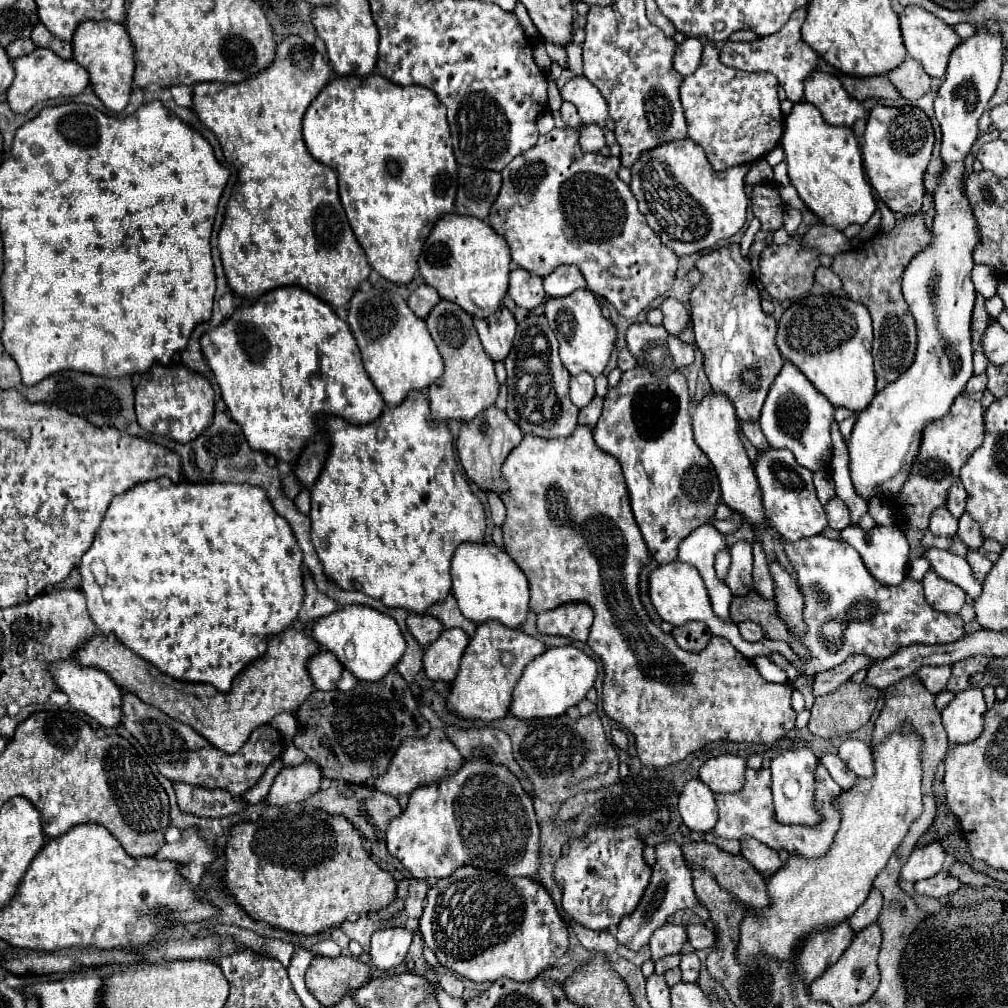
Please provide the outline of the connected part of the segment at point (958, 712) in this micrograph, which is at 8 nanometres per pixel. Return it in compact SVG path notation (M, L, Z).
M968 688L958 692L954 700L942 710L942 724L948 740L954 744L972 742L980 736L984 726L986 702L980 688Z

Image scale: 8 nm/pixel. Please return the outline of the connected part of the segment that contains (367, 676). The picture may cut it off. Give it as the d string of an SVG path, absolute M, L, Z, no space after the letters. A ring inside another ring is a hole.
M360 604L338 608L336 612L320 618L310 634L322 648L334 652L344 668L354 672L358 680L368 682L384 678L406 652L406 638L396 620L370 606Z

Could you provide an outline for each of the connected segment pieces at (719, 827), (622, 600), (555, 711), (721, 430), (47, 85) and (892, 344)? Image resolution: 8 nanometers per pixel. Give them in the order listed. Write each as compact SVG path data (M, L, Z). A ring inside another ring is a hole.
M824 766L816 768L816 810L822 817L821 824L816 826L784 826L776 820L776 814L772 814L772 776L770 768L760 768L752 770L747 767L745 772L744 788L736 794L714 794L716 804L718 804L718 824L714 826L714 834L718 838L756 838L762 844L770 846L772 850L786 850L786 852L800 852L806 858L822 856L828 852L832 838L838 830L838 812L830 808L830 802L836 800L842 794L842 788L832 780L828 770Z
M578 426L574 430L574 434L566 436L566 438L538 438L538 436L532 436L532 434L526 434L522 438L522 442L510 452L510 456L504 460L504 466L502 466L502 476L504 480L508 482L508 492L500 494L504 506L506 506L506 520L502 524L502 536L504 536L504 546L506 550L510 552L510 556L520 564L520 568L524 570L526 578L528 578L528 586L530 586L530 610L540 614L544 610L550 610L550 608L556 608L564 602L586 602L594 608L594 624L590 628L590 636L588 636L588 644L590 648L602 658L604 662L604 710L606 714L618 722L620 726L624 726L626 730L630 730L634 736L636 736L636 752L638 752L638 758L644 766L648 768L664 768L664 766L670 766L670 764L676 764L680 760L684 760L690 752L702 748L704 744L708 742L716 742L716 740L724 740L724 742L736 742L736 744L772 744L776 742L778 738L782 738L786 732L790 732L794 728L794 722L796 722L796 712L790 704L792 700L792 686L790 684L772 684L772 682L766 682L758 670L754 668L752 660L744 658L726 638L722 636L712 636L710 644L702 650L702 652L686 652L682 650L672 634L666 634L662 632L656 624L652 624L652 620L648 618L648 614L644 612L640 600L638 600L638 574L640 574L640 568L650 560L650 554L648 554L648 548L642 540L642 534L638 530L638 524L634 522L634 514L630 510L630 500L628 500L628 492L626 492L626 484L624 484L624 476L622 476L622 470L620 470L620 462L616 458L612 458L610 454L604 454L604 450L600 450L596 444L594 444L594 438L592 438L592 428L588 426ZM610 534L614 536L612 546L608 546L602 536Z
M574 646L548 648L542 656L538 656L524 668L524 674L512 694L510 714L522 720L560 716L568 708L576 706L580 700L586 698L588 690L596 682L596 676L598 676L596 662L582 650Z
M716 392L704 394L704 398L690 408L690 416L692 416L694 440L716 468L720 488L722 488L722 500L732 510L742 512L744 520L748 520L756 526L764 524L764 516L762 516L762 508L760 508L760 488L758 488L758 482L754 476L752 462L746 456L746 450L738 436L738 420L736 420L732 402L726 400L724 394L716 394Z
M36 48L32 54L12 60L12 68L16 76L12 86L6 92L6 100L12 106L12 112L16 114L26 114L34 104L50 100L50 98L78 96L80 92L84 92L84 88L90 82L88 72L80 64L76 64L74 60L64 60L46 48Z
M916 212L910 216L900 216L892 232L876 234L862 248L836 254L830 266L832 272L838 274L838 278L842 280L848 298L864 304L870 310L874 324L874 370L876 378L884 378L886 382L898 380L912 366L916 356L916 320L902 294L902 272L918 254L918 250L924 250L928 244L932 244L932 232L926 228L922 212Z

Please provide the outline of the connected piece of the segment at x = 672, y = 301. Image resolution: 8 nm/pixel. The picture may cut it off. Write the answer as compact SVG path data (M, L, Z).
M668 296L662 304L660 304L660 310L662 310L662 316L664 316L664 328L670 332L670 334L678 334L680 330L686 328L686 324L690 322L690 316L688 316L688 310L684 308L682 302L678 302L676 298Z

